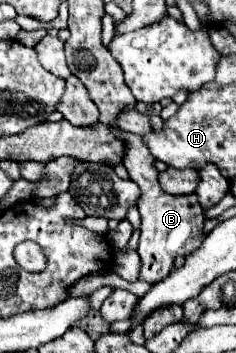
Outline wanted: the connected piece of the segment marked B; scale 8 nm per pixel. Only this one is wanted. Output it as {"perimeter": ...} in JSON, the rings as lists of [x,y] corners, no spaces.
{"perimeter":[[[126,131],[118,133],[126,135],[126,143],[130,143],[130,151],[126,151],[126,161],[124,167],[130,173],[130,179],[138,183],[140,187],[140,199],[138,199],[138,211],[142,215],[142,225],[140,225],[140,243],[138,243],[138,255],[142,259],[142,269],[140,269],[140,279],[146,283],[158,283],[170,275],[174,267],[174,259],[178,255],[188,255],[198,245],[202,245],[204,235],[204,219],[202,219],[202,207],[198,203],[196,193],[190,195],[168,195],[160,189],[158,185],[158,171],[154,169],[154,157],[150,155],[148,147],[142,143],[140,135],[132,135]]]}

